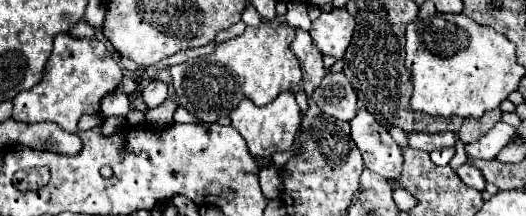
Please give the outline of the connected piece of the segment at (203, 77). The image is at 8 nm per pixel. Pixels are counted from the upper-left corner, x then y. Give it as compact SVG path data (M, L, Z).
M264 20L258 28L248 26L242 36L218 44L208 56L170 66L178 102L190 114L208 124L216 122L220 116L228 116L242 98L250 98L258 106L270 104L280 92L292 90L302 80L298 58L290 50L292 40L294 26L278 20Z

